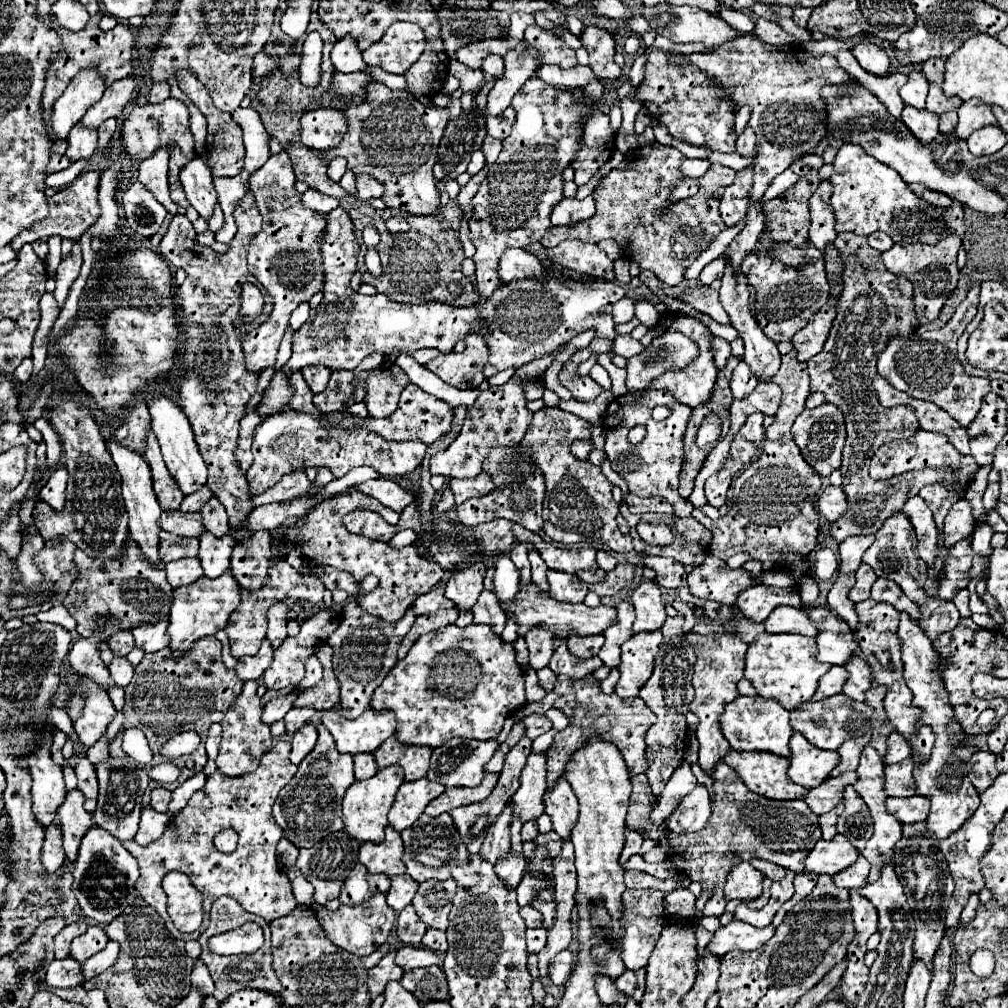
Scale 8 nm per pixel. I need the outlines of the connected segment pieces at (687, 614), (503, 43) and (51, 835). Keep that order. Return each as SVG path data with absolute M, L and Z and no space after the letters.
M675 600L670 603L678 612L681 612L685 618L685 623L683 625L683 631L685 634L689 633L691 629L693 629L693 625L695 625L695 616L693 610L686 604L680 600Z
M509 33L503 39L481 39L475 43L467 43L463 47L459 47L455 51L455 59L467 67L479 69L483 57L497 53L497 55L505 55L509 49L513 49L519 41L513 37L513 33Z
M57 821L51 823L51 827L45 829L45 841L41 851L41 863L47 869L47 873L55 873L65 859L65 851L61 847L61 827Z

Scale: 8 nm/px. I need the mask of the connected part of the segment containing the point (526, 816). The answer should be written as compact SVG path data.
M531 753L521 771L521 787L511 799L513 819L529 821L543 813L543 793L547 791L545 753Z

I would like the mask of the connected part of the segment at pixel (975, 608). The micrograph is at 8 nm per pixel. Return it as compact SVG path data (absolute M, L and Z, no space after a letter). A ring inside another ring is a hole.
M970 581L967 589L970 593L969 607L972 613L982 613L988 614L987 606L980 599L980 596L976 592L976 582Z

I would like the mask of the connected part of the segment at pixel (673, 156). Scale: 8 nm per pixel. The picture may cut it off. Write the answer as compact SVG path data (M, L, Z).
M661 143L643 145L643 147L637 147L635 151L629 151L625 155L625 159L621 161L621 165L617 169L611 169L601 179L599 187L595 189L593 195L595 195L595 203L597 203L597 213L589 221L581 221L581 223L567 225L567 227L551 227L547 231L547 235L543 235L543 239L541 239L543 247L553 247L553 245L561 243L563 239L579 239L585 243L599 243L603 239L613 239L629 257L639 263L639 269L651 269L659 277L659 281L667 283L667 285L677 285L683 279L683 271L703 251L703 245L709 247L711 241L721 231L727 229L727 225L723 223L723 219L719 215L719 201L721 201L725 187L731 185L735 181L735 175L737 175L737 171L733 171L729 167L713 165L707 171L707 175L703 175L703 181L699 185L697 195L681 199L679 203L667 203L669 191L671 189L675 191L675 183L679 183L679 179L685 177L679 171L683 161L685 161L685 155L681 151L677 151L671 145L661 145Z

